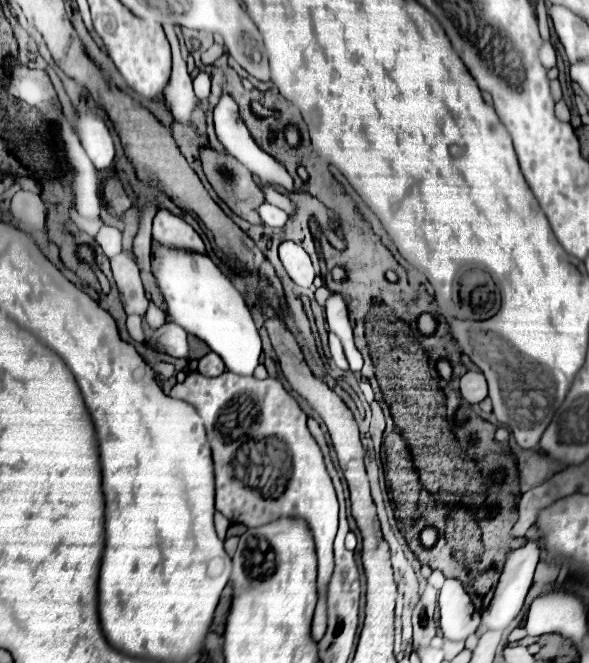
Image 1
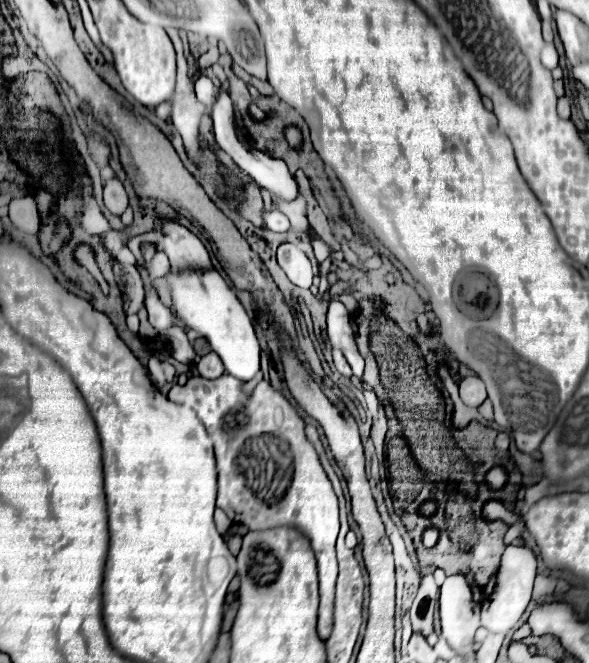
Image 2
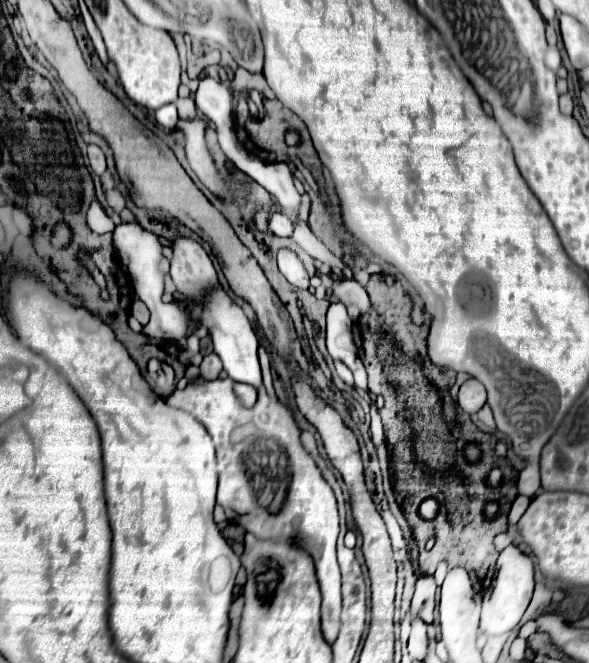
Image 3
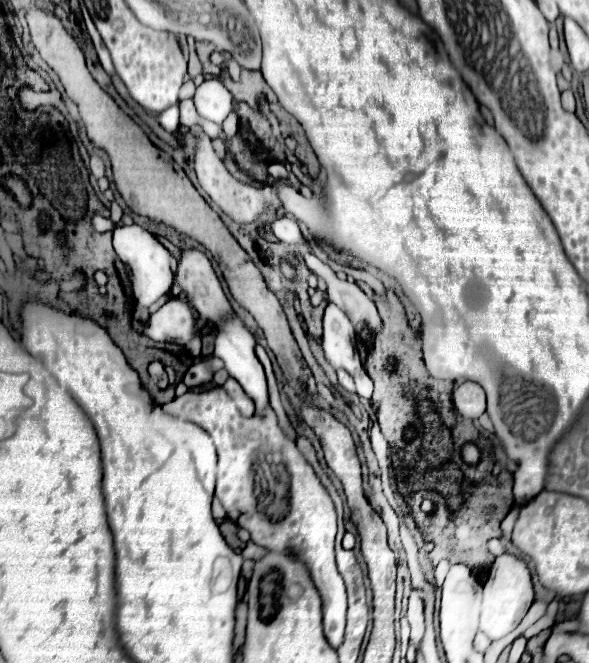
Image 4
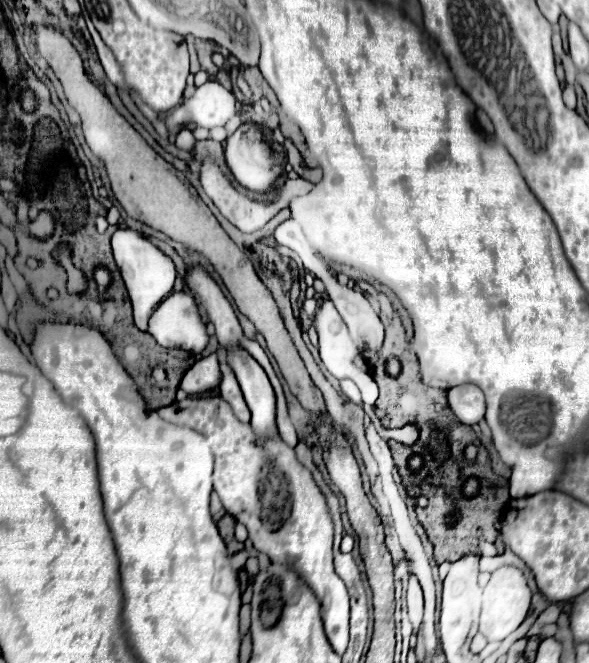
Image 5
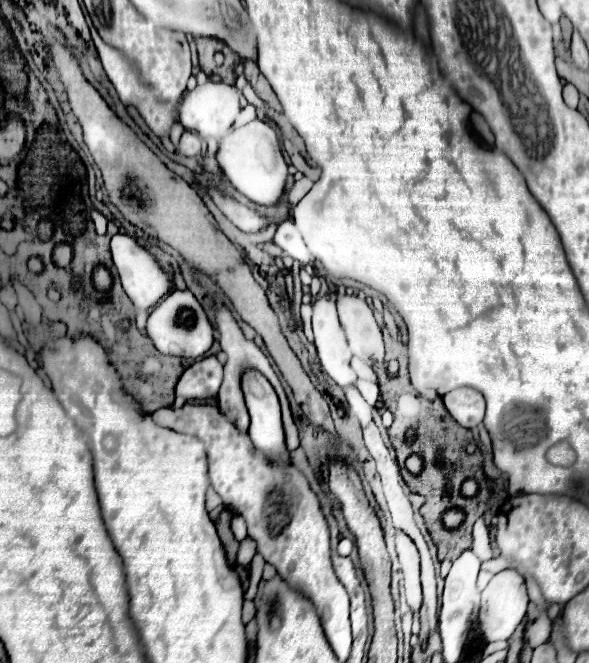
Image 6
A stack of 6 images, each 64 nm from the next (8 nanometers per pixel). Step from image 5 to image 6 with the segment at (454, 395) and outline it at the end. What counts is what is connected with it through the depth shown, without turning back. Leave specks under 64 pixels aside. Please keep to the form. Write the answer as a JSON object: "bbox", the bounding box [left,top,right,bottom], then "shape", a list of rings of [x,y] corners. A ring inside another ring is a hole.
{"bbox":[442,388,484,428],"shape":[[[456,388],[442,396],[446,410],[462,428],[476,428],[484,420],[484,398],[474,388]]]}

